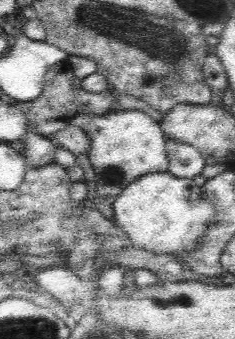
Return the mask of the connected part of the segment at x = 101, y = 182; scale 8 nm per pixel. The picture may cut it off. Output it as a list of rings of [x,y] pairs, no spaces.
[[[114,107],[101,115],[91,112],[76,113],[67,118],[67,121],[83,129],[90,139],[87,155],[94,169],[98,195],[116,198],[129,183],[142,175],[168,171],[166,135],[160,122],[141,110]]]

